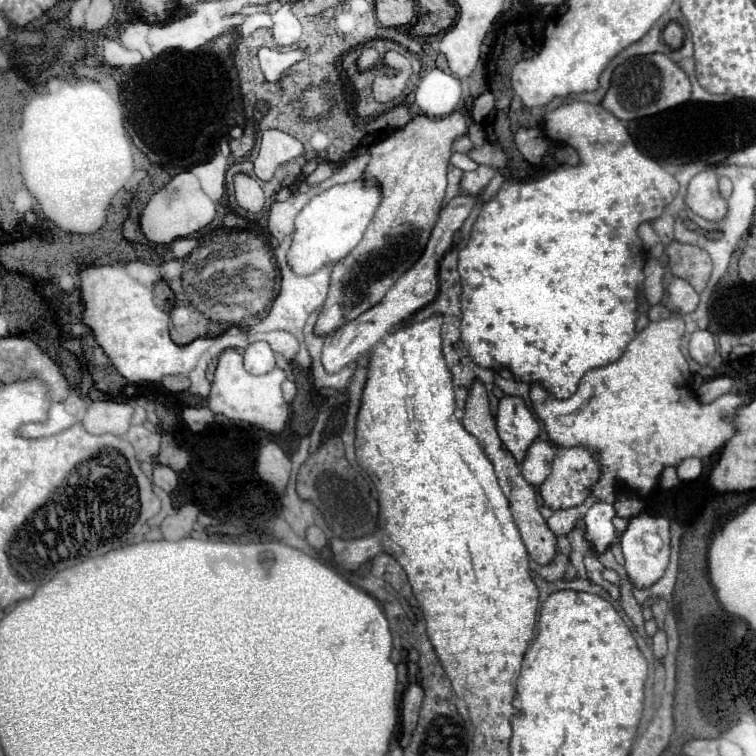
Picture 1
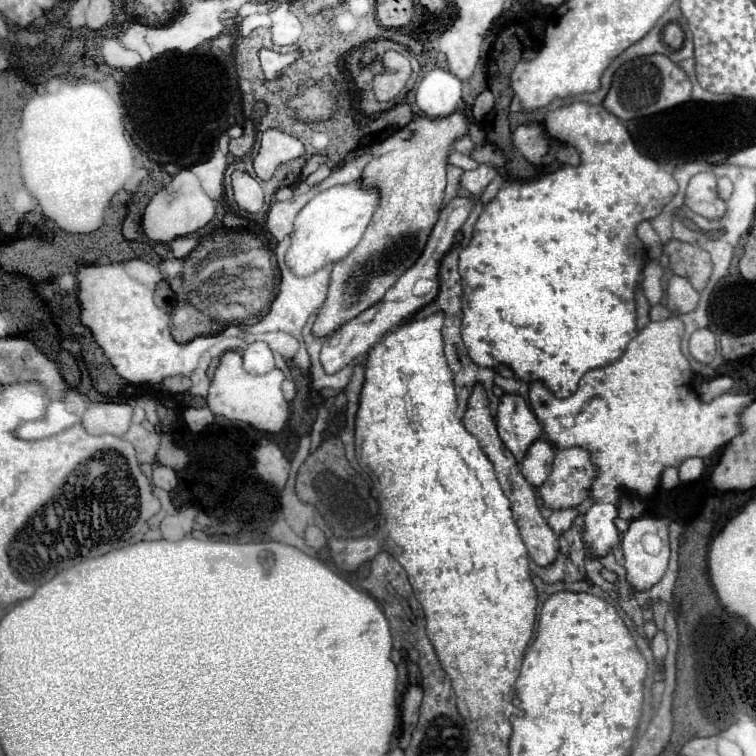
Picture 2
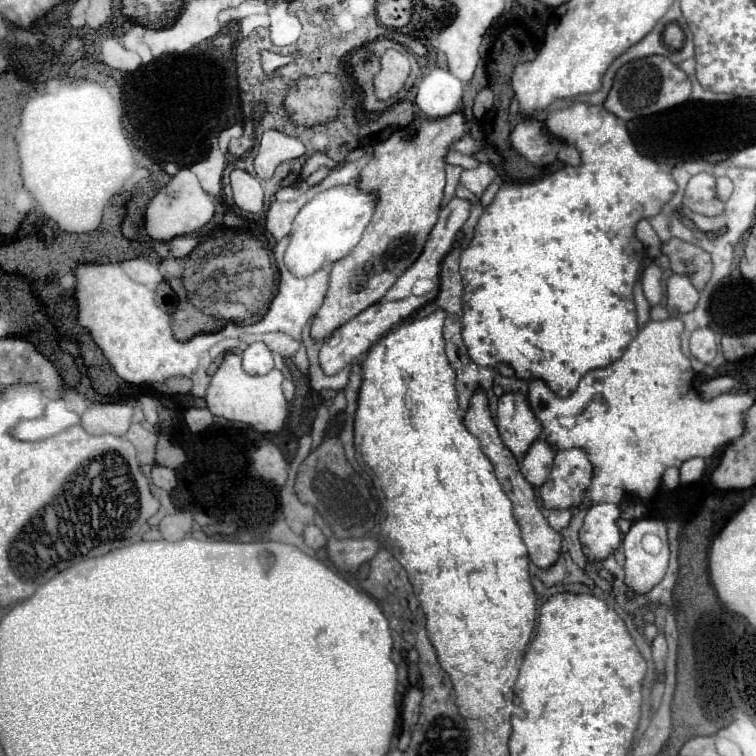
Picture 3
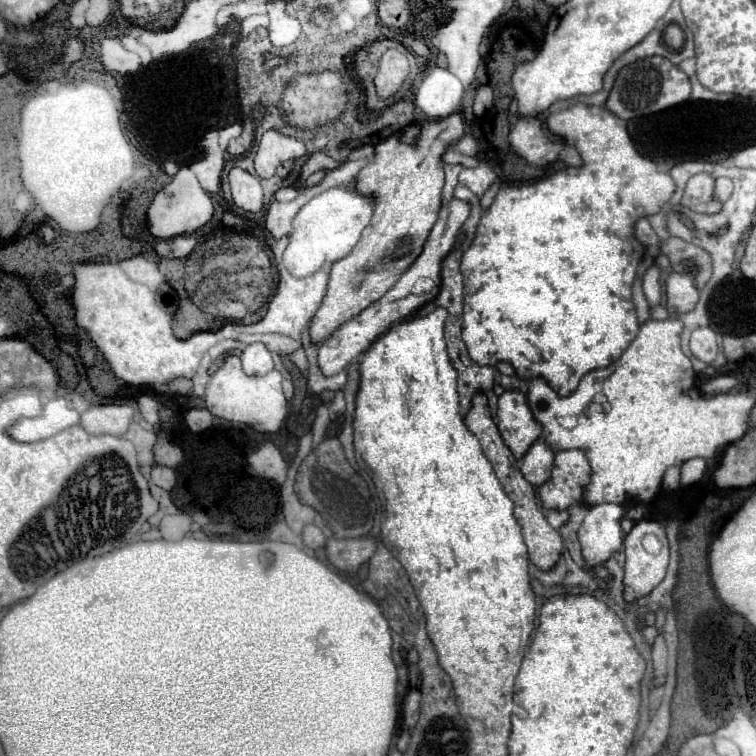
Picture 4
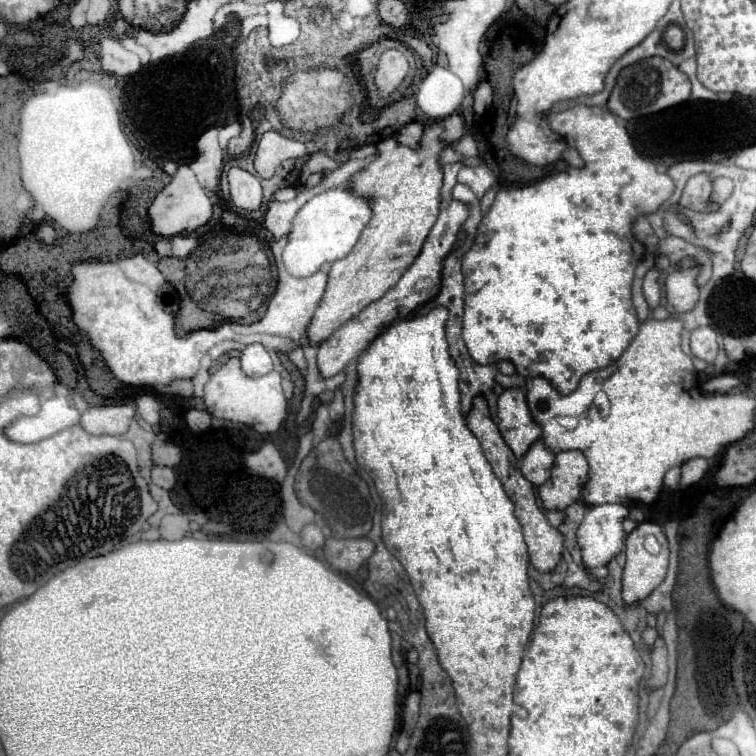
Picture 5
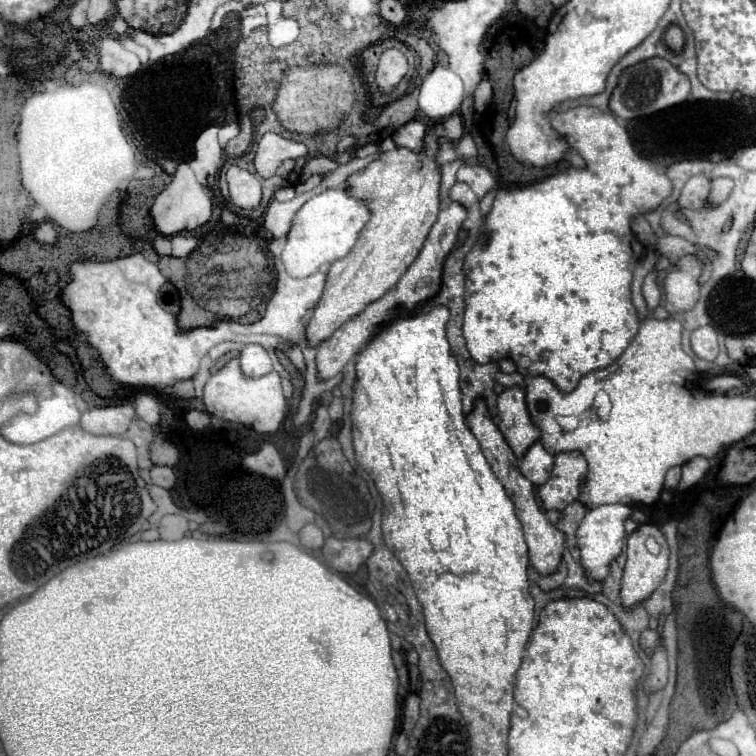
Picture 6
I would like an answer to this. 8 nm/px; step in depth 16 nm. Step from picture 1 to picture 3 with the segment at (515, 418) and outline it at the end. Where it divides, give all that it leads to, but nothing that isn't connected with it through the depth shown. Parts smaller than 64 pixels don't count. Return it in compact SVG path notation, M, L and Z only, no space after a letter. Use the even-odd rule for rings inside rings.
M504 392L498 400L498 432L516 460L540 438L542 426L528 408L526 396L520 392Z

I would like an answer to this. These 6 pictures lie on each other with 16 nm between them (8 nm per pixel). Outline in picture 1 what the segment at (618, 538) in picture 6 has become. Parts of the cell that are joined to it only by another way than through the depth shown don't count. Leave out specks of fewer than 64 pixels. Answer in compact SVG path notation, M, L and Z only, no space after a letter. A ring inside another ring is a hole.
M596 502L584 516L584 538L590 544L592 554L604 554L618 542L618 532L612 524L616 516L614 504Z

